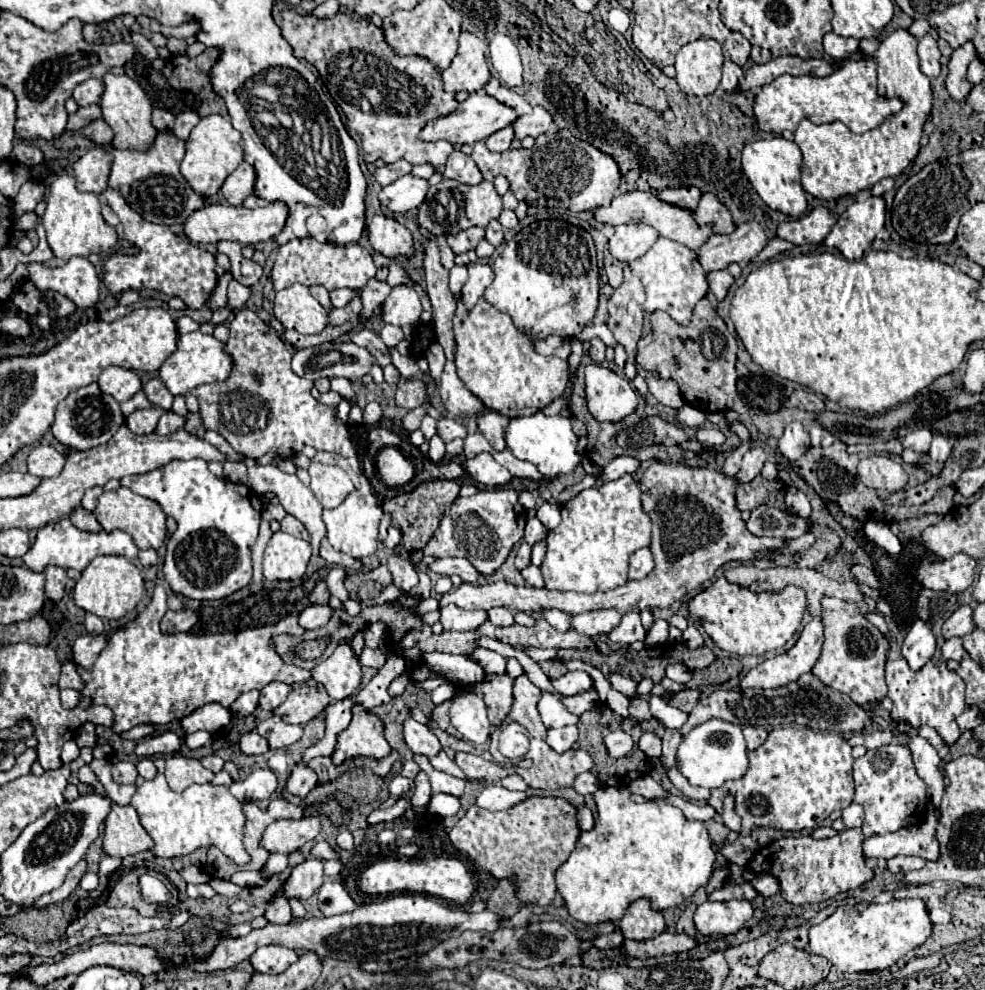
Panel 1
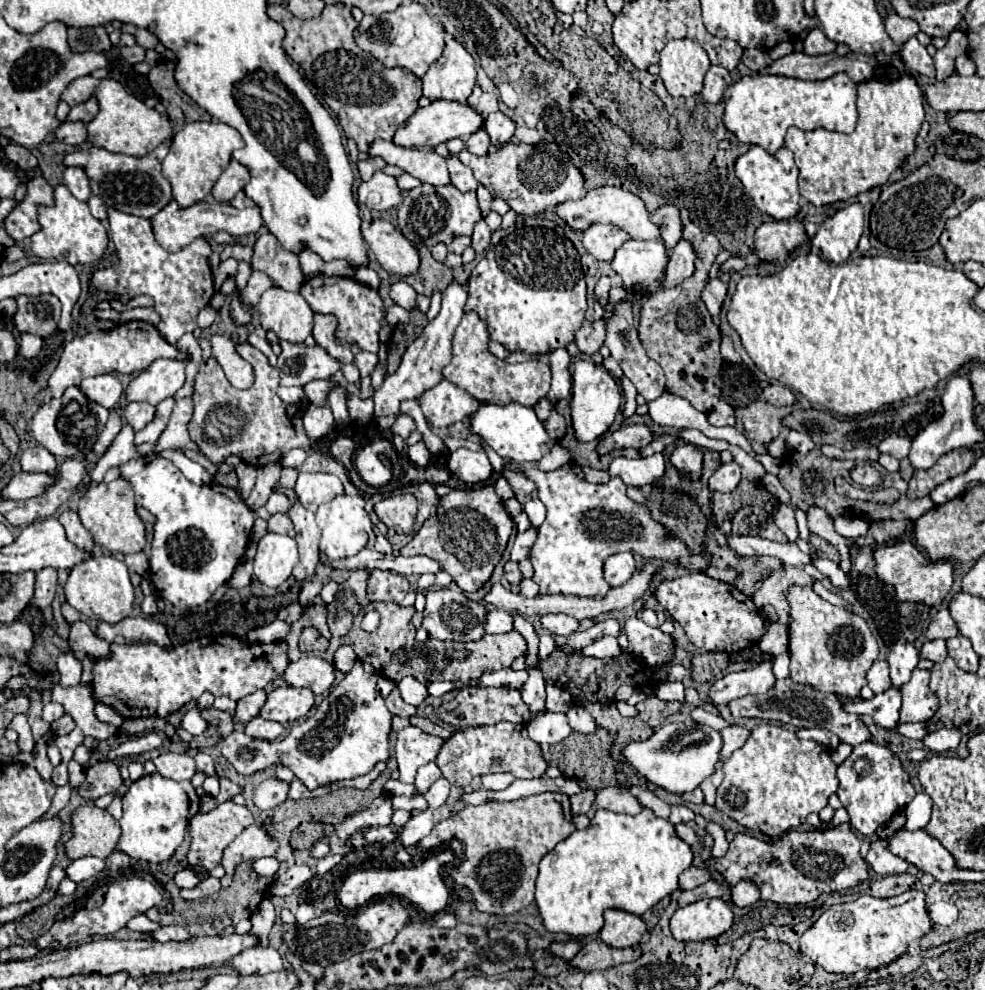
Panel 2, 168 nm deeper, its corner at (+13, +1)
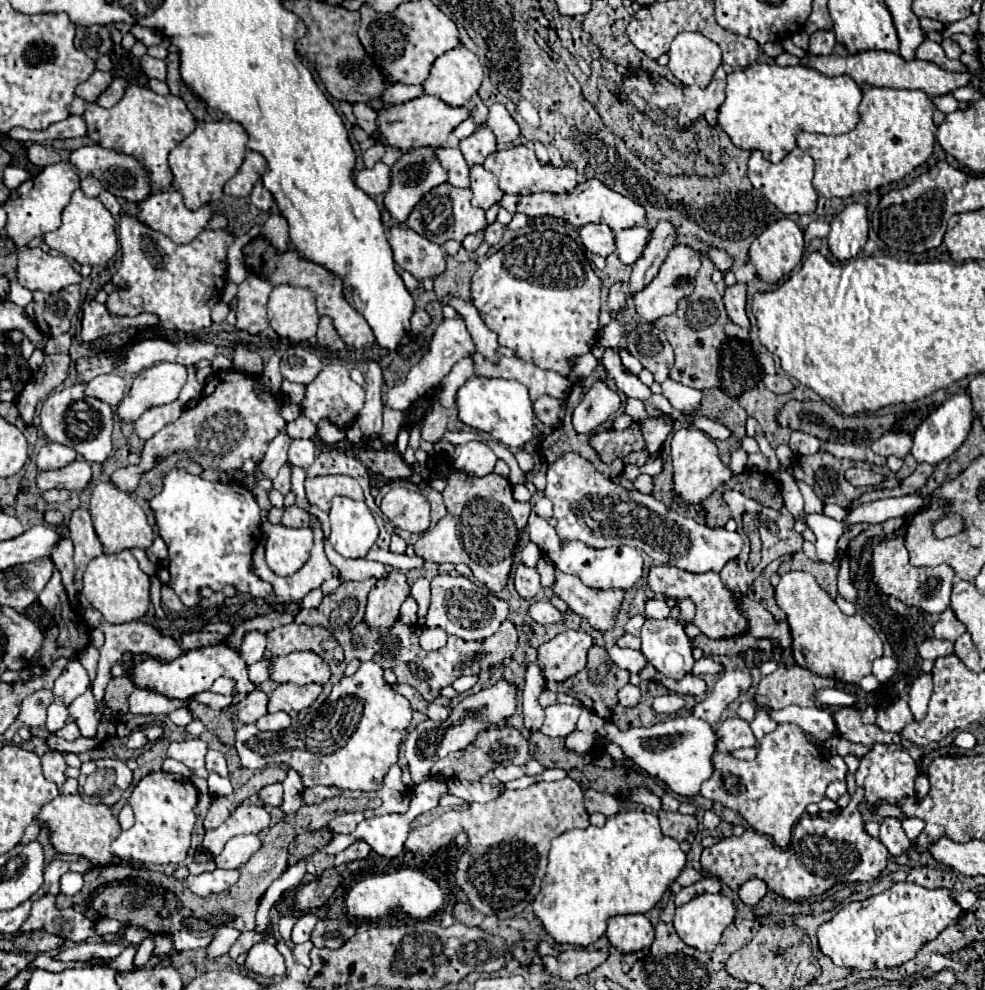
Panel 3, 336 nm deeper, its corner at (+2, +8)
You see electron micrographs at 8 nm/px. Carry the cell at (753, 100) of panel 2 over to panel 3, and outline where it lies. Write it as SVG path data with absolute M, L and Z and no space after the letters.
M753 63L747 69L737 69L729 73L725 93L727 99L719 109L719 127L731 137L737 147L759 149L767 155L771 163L779 163L795 147L795 135L801 129L823 135L841 135L855 129L855 125L861 121L859 103L863 99L863 93L849 75L827 77L803 65L777 67L775 63Z

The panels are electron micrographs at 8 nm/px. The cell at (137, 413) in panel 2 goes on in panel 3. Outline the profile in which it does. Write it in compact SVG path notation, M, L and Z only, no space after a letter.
M171 401L165 405L155 405L145 409L145 413L137 419L135 423L135 433L141 439L149 439L155 435L155 431L163 429L167 423L173 423L175 419L181 417L181 401Z

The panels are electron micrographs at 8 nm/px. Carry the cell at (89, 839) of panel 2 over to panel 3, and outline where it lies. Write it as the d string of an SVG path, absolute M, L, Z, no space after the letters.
M79 793L59 795L43 807L43 811L39 813L39 819L51 829L51 843L59 853L83 855L95 867L109 865L109 861L113 859L111 843L119 837L121 825L119 825L119 819L111 813L111 807L103 803L87 803Z

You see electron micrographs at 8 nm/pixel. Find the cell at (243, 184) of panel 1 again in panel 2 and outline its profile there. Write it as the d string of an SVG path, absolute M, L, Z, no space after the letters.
M232 160L230 166L222 172L222 176L218 178L218 182L214 184L212 196L218 202L230 202L236 196L236 192L240 192L248 184L248 178L250 178L248 168L242 166L240 162Z

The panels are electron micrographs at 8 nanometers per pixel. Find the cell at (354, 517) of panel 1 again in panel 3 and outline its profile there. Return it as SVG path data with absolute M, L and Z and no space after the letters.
M335 497L331 501L331 535L333 549L351 559L365 557L375 545L379 527L365 501L353 501L349 497Z

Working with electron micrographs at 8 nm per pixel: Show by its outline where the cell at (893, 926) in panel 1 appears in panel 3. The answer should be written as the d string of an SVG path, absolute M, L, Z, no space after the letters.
M895 883L891 889L867 897L863 901L849 903L841 907L835 917L827 923L823 923L817 931L819 939L819 949L823 955L827 955L835 965L839 967L851 967L851 969L889 969L889 967L899 967L905 961L913 959L917 951L931 939L935 939L947 925L953 925L963 911L959 905L949 897L947 889L927 889L915 883Z

